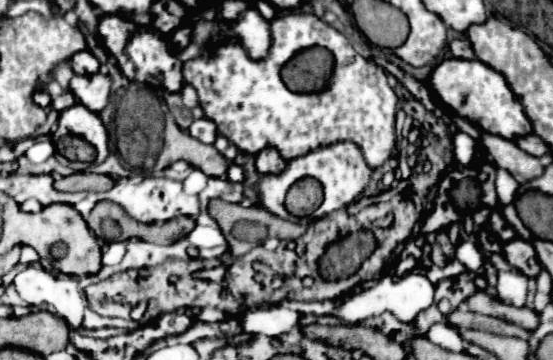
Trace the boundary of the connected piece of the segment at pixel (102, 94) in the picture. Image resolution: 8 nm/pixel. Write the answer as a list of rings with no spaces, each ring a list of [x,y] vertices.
[[[102,73],[84,75],[84,77],[74,75],[70,79],[70,89],[76,95],[76,99],[80,99],[80,103],[94,113],[100,113],[108,105],[110,87],[112,87],[112,79]]]

